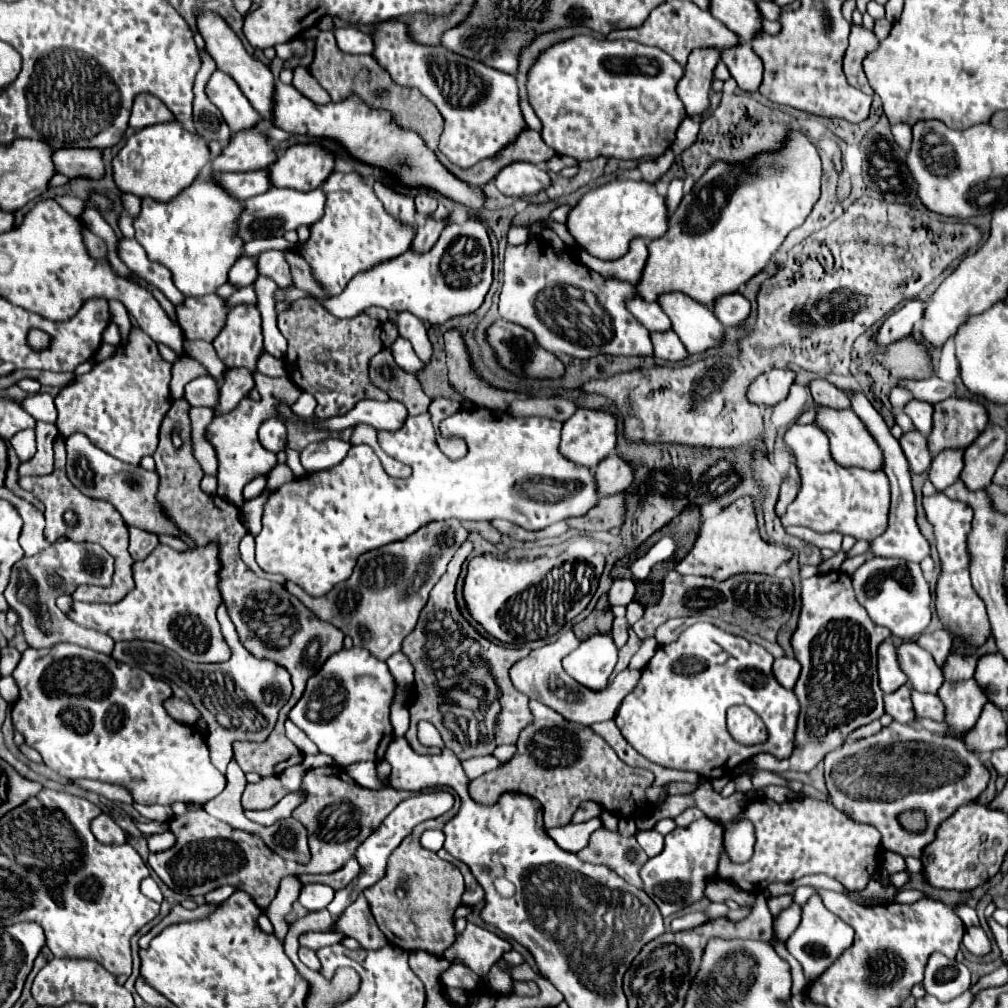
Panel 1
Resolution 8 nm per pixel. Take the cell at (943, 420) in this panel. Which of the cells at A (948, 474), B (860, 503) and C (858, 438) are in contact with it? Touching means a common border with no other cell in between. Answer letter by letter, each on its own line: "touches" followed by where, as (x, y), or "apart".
A: touches (946, 450)
B: apart
C: apart

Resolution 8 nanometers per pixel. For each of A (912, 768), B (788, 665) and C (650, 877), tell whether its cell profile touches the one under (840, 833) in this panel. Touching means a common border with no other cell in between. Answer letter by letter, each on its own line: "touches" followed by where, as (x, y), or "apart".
A: touches (855, 820)
B: apart
C: touches (717, 863)

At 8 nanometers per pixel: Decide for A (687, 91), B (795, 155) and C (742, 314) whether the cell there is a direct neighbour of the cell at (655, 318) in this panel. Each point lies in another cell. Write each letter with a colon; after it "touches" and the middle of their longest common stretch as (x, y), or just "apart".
A: apart
B: touches (645, 300)
C: apart

